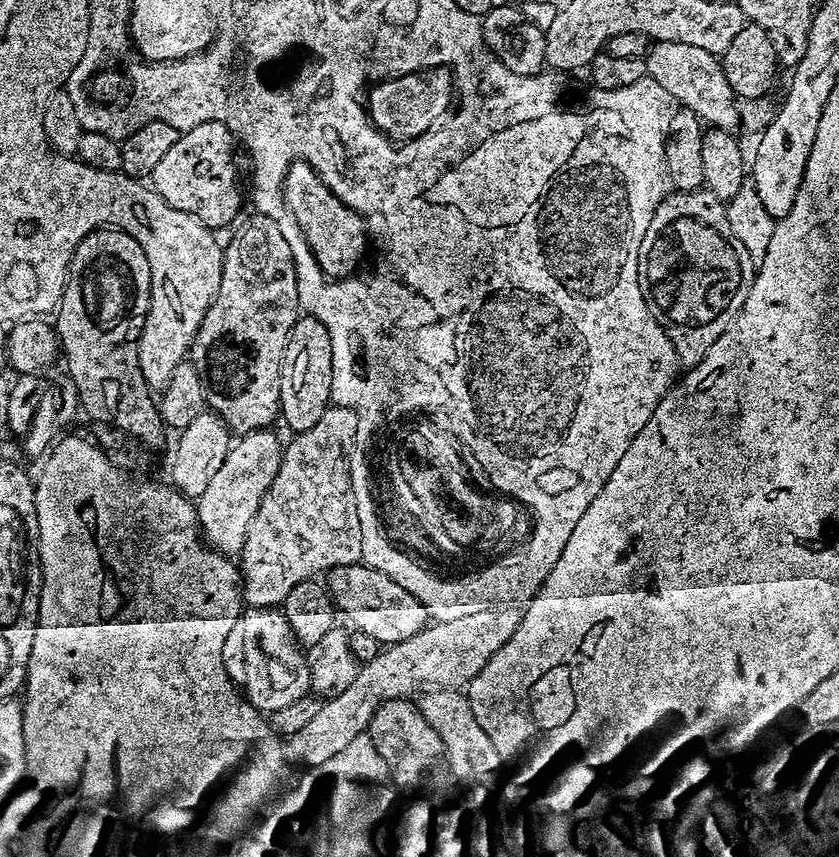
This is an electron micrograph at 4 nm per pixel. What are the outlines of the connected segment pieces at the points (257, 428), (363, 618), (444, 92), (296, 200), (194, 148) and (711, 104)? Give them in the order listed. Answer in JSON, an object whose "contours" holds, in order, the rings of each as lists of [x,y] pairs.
{"contours":[[[[252,214],[224,248],[222,282],[210,310],[204,315],[190,353],[190,361],[203,380],[207,407],[222,417],[229,432],[262,432],[271,429],[275,420],[277,423],[282,366],[292,343],[292,331],[301,315],[294,254],[286,234],[282,234],[274,218]]],[[[363,562],[329,568],[326,573],[326,587],[337,613],[343,619],[345,616],[358,631],[377,640],[380,646],[406,642],[406,638],[414,638],[414,634],[421,632],[429,623],[426,606],[422,606],[422,602],[418,602],[414,594],[402,590],[402,586],[394,582],[394,578],[386,578],[382,570],[374,570]]],[[[447,65],[392,77],[375,83],[371,88],[366,107],[372,123],[389,140],[398,144],[429,133],[438,124],[436,122],[449,113],[450,104],[454,102],[454,77]]],[[[296,161],[287,168],[283,186],[290,217],[298,223],[305,246],[319,264],[322,274],[332,280],[349,277],[362,258],[366,242],[368,243],[363,217],[357,215],[352,208],[345,207],[305,161]]],[[[202,122],[194,126],[188,132],[183,133],[170,151],[164,155],[162,162],[154,166],[150,177],[151,187],[174,210],[182,210],[194,218],[198,218],[200,224],[213,230],[221,230],[240,212],[240,184],[236,181],[236,156],[232,153],[232,140],[234,134],[222,122]]],[[[658,40],[651,45],[646,63],[647,76],[658,82],[658,86],[662,86],[662,90],[666,90],[666,94],[677,105],[691,110],[705,125],[720,128],[724,132],[739,133],[739,128],[742,128],[742,112],[730,82],[726,82],[721,57],[710,54],[710,50],[701,50],[699,46],[689,46],[686,42]]]]}

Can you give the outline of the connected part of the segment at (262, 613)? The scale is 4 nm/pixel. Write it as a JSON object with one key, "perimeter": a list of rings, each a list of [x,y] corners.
{"perimeter":[[[245,607],[237,618],[226,642],[220,647],[226,674],[236,683],[248,703],[265,714],[271,714],[298,702],[312,692],[310,666],[305,649],[296,641],[290,622],[279,607]]]}

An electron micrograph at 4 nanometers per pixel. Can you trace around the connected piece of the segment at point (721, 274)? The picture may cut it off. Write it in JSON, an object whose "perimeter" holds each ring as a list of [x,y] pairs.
{"perimeter":[[[707,190],[673,191],[665,196],[664,201],[658,206],[654,218],[650,220],[650,226],[646,230],[646,238],[642,238],[640,255],[640,285],[644,288],[644,298],[650,306],[650,314],[654,314],[656,323],[662,325],[664,333],[670,338],[675,359],[679,363],[681,360],[685,369],[693,368],[698,362],[702,362],[702,358],[706,358],[706,350],[710,350],[710,346],[714,346],[714,342],[718,342],[720,335],[731,326],[733,318],[742,310],[758,271],[757,261],[752,260],[750,254],[746,254],[746,246],[742,246],[742,242],[738,242],[738,238],[734,238],[734,230],[730,230],[730,218],[725,201],[719,200],[713,192]]]}

